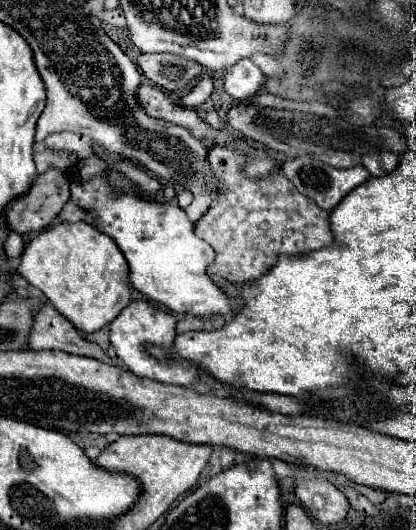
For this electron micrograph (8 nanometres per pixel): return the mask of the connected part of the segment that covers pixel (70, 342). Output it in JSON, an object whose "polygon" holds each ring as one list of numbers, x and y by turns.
{"polygon":[[50,303,36,315,36,329,32,329,30,347,34,351,50,349,50,351,68,351,74,355,84,355,98,359,102,363,124,367,120,359,112,359,102,351,94,341,84,339,84,335,66,319,62,317]]}

